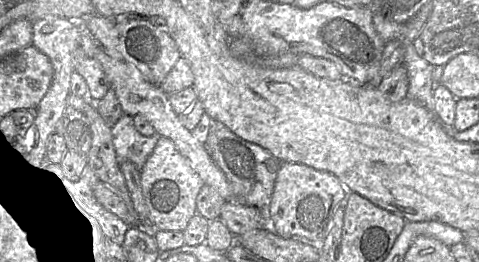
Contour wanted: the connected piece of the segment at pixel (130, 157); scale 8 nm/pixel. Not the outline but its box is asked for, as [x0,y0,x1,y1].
[109,114,158,166]

